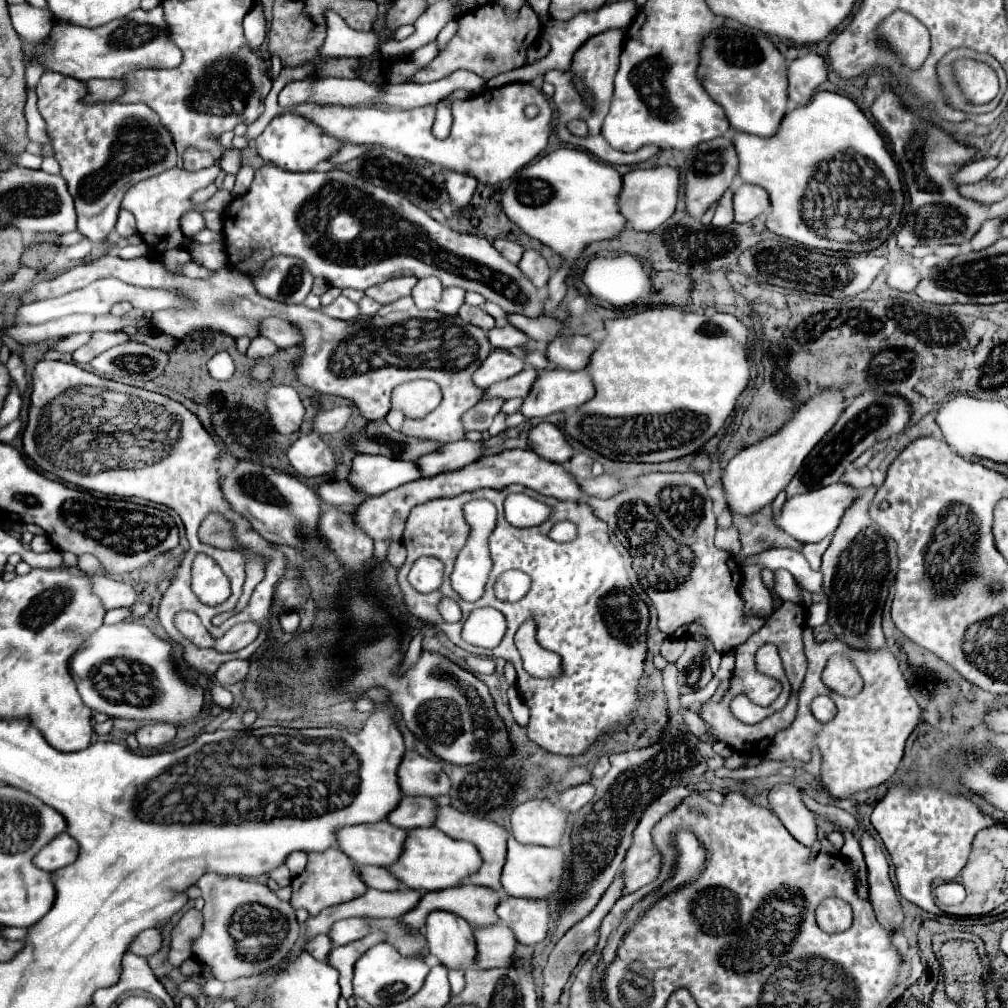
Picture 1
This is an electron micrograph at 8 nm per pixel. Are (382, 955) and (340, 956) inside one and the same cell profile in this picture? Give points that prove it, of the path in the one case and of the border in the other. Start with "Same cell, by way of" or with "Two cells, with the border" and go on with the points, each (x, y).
Two cells, with the border (353, 996), (352, 980), (355, 963), (365, 951), (378, 945), (380, 942), (384, 942)

